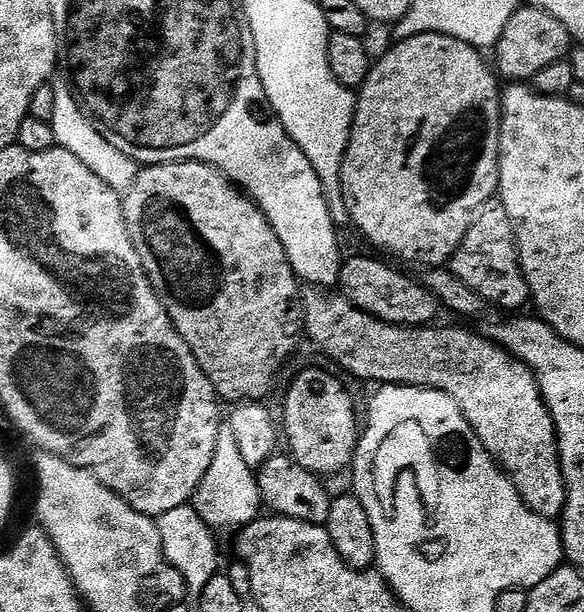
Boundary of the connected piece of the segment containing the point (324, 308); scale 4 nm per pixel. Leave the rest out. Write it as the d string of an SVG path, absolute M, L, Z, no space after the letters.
M316 288L311 291L312 295L307 295L306 305L303 307L304 321L303 329L306 331L307 337L314 343L316 349L321 350L328 355L330 361L336 363L341 371L345 370L345 375L358 378L365 384L391 384L393 386L420 386L424 390L437 390L438 392L446 392L446 396L450 396L461 408L466 416L466 420L470 424L470 428L474 428L474 432L478 436L478 440L486 448L486 452L490 452L490 456L496 461L497 466L508 475L508 478L514 484L514 488L518 492L518 496L522 496L522 500L526 504L526 508L530 508L530 512L534 512L543 518L559 519L563 515L566 508L566 480L562 476L562 464L560 463L560 453L558 452L558 444L556 443L556 429L552 423L550 412L544 403L542 392L538 388L538 380L536 373L532 371L526 363L515 358L512 353L499 346L497 342L493 342L491 338L483 333L471 334L468 330L459 330L456 326L444 326L441 330L436 330L432 326L395 326L389 322L383 322L377 318L371 318L366 312L362 312L353 306L347 298L336 292L325 292L323 289Z

